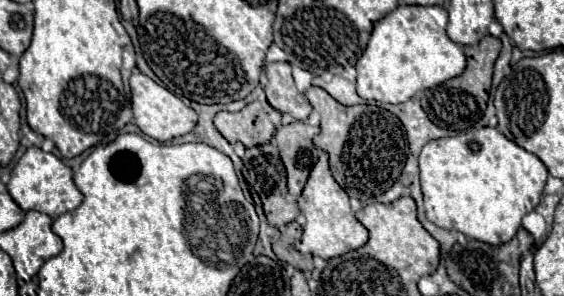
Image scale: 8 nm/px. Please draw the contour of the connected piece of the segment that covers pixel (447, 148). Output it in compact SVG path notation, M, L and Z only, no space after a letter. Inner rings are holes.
M492 127L470 129L454 137L434 139L426 143L420 153L420 185L424 193L426 217L442 229L460 231L490 245L502 245L516 235L522 217L540 203L546 177L548 169L534 153L518 147L514 141L506 139L498 129Z

